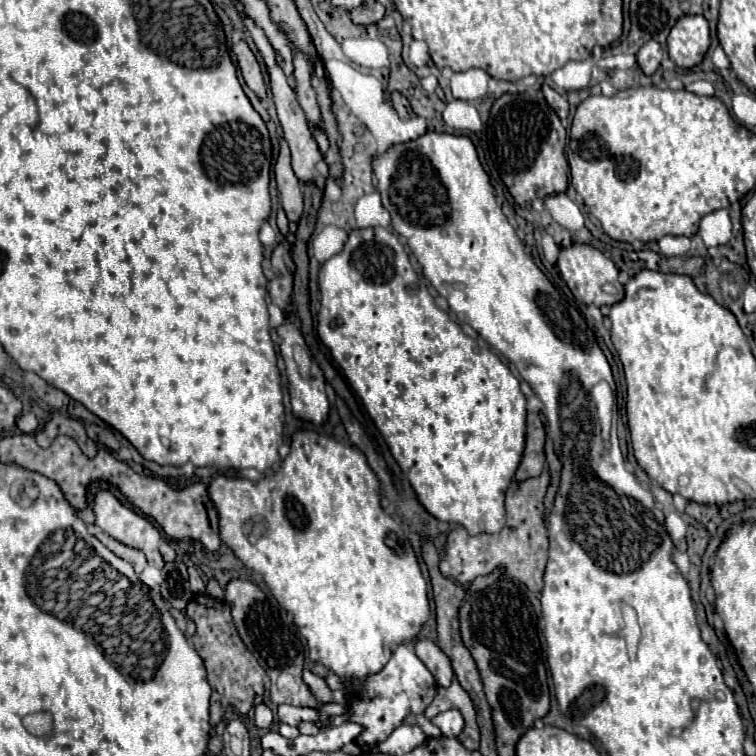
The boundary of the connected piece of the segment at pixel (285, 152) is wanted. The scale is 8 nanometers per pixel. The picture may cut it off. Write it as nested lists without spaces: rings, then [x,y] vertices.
[[[281,142],[281,152],[275,164],[275,178],[277,178],[279,196],[281,196],[281,206],[289,222],[299,222],[303,214],[303,192],[301,192],[301,182],[297,180],[291,168],[291,156],[285,142]]]

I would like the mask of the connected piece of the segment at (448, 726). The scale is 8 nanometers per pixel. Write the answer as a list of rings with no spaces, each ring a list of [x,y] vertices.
[[[447,710],[447,712],[441,712],[433,718],[433,724],[441,728],[443,736],[447,738],[455,738],[459,736],[459,732],[463,730],[463,716],[459,710]]]

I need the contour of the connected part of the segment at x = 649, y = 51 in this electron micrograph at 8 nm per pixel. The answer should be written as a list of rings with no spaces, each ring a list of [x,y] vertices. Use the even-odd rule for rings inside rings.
[[[657,40],[645,42],[645,44],[639,48],[639,52],[637,52],[637,64],[641,66],[641,70],[643,70],[647,76],[651,76],[651,74],[659,68],[661,58],[663,58],[663,48],[659,46]]]

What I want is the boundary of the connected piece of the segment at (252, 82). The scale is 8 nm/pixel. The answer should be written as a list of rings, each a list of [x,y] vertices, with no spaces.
[[[237,42],[233,46],[233,52],[237,54],[237,60],[239,60],[239,68],[241,68],[241,74],[247,82],[247,86],[259,96],[259,98],[265,98],[267,96],[267,86],[265,86],[265,80],[263,80],[263,74],[261,74],[261,66],[255,58],[255,54],[251,52],[251,48],[247,46],[247,42]]]

